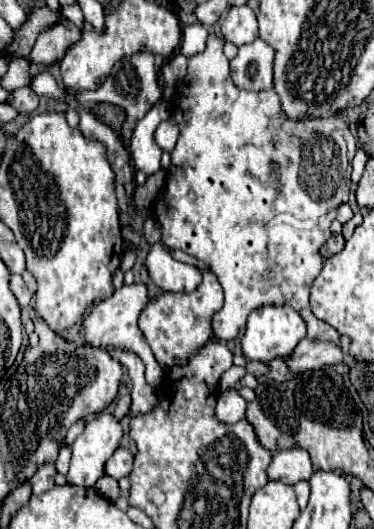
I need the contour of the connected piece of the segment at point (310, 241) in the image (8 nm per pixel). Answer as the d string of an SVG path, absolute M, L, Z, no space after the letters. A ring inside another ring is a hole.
M214 32L208 36L206 42L206 50L200 54L194 54L188 60L188 76L186 76L186 86L182 86L180 90L180 98L176 102L176 112L172 112L172 116L176 118L178 126L180 126L180 138L176 148L172 150L172 166L168 168L168 178L166 178L166 188L162 192L162 196L156 202L156 218L160 222L162 228L162 244L170 250L182 250L198 260L202 260L204 264L208 264L208 268L216 274L218 282L224 288L224 306L220 312L214 314L212 320L212 332L216 338L222 340L232 340L238 336L238 332L244 328L244 322L248 318L248 314L264 304L290 304L292 308L296 308L300 312L300 316L304 318L304 322L308 324L308 338L312 340L328 340L332 344L338 344L340 334L336 330L332 330L332 326L328 326L326 322L318 320L310 308L310 288L312 282L318 278L320 270L322 270L322 256L320 256L320 246L332 236L330 234L330 224L336 218L336 210L340 204L348 202L348 192L350 192L350 162L352 162L352 154L356 152L358 144L356 138L352 136L348 124L340 118L340 114L332 114L326 118L316 118L316 116L304 116L300 120L290 120L282 106L280 106L280 96L276 94L276 90L262 90L262 92L254 92L254 90L242 90L238 86L228 86L230 84L230 62L222 52L222 44L224 40L218 38Z

